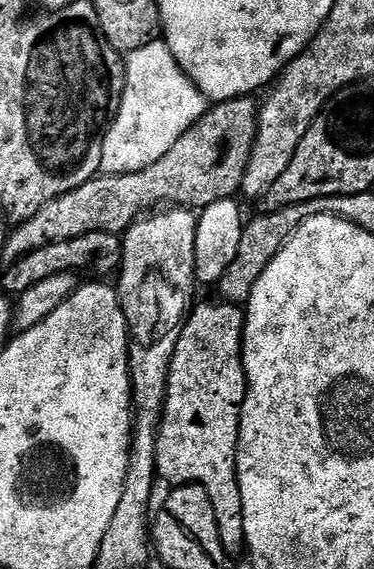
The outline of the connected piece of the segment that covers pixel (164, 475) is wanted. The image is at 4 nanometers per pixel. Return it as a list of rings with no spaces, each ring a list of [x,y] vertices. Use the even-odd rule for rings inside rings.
[[[221,299],[193,306],[187,316],[182,334],[176,343],[174,358],[170,364],[166,406],[162,412],[162,426],[158,428],[156,463],[158,477],[169,483],[173,477],[191,477],[192,485],[204,487],[212,507],[216,511],[216,523],[220,527],[220,543],[228,547],[245,546],[244,507],[240,503],[238,482],[238,428],[242,404],[246,398],[246,372],[242,366],[242,332],[246,326],[243,310],[237,304]]]

